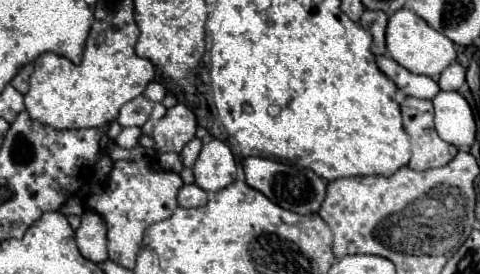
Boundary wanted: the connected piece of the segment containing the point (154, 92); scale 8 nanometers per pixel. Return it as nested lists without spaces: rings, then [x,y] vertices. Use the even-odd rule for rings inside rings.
[[[152,81],[152,83],[146,87],[146,97],[148,97],[150,101],[162,101],[164,95],[166,95],[164,85],[160,85],[160,83],[156,83],[156,81]]]

